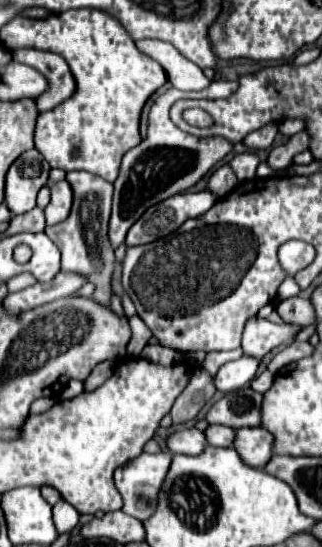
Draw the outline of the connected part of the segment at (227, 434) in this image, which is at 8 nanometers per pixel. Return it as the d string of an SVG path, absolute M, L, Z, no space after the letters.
M209 426L205 434L211 446L233 446L235 442L235 430L229 426Z

